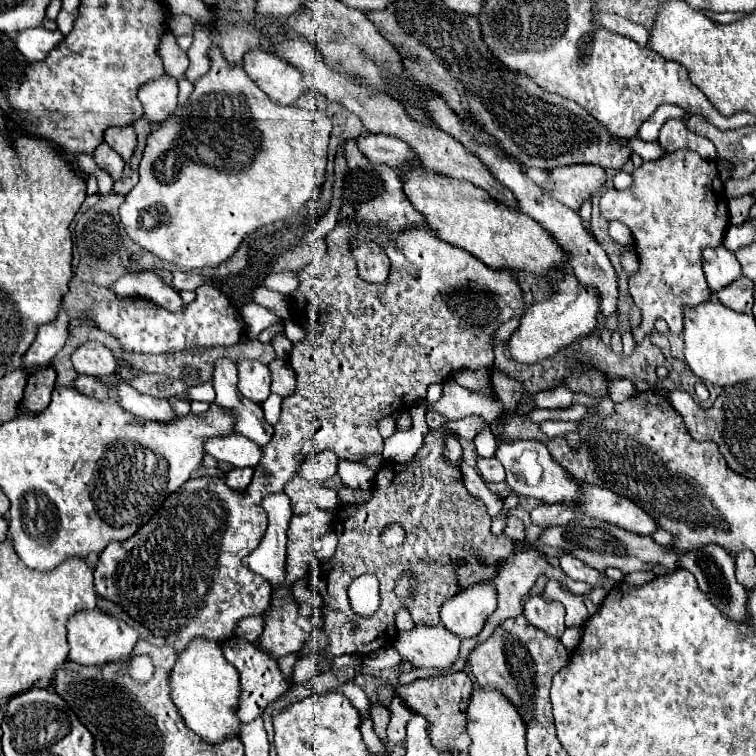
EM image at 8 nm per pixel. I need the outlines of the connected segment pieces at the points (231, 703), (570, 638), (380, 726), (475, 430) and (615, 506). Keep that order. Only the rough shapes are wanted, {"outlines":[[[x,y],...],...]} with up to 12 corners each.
{"outlines":[[[196,639],[170,673],[184,723],[208,745],[240,735],[240,673]],[[568,627],[560,637],[568,651],[582,641],[582,627]],[[370,703],[374,731],[386,745],[390,711],[380,703]],[[480,415],[448,421],[452,433],[474,439],[490,423]],[[584,485],[584,515],[652,535],[658,529],[628,497]]]}

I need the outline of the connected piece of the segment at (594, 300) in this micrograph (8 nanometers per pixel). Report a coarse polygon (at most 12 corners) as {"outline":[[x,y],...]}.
{"outline":[[574,275],[534,303],[508,339],[510,357],[536,365],[590,335],[594,289]]}

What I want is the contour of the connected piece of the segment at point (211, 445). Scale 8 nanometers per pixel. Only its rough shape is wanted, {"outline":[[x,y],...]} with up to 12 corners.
{"outline":[[242,435],[212,437],[206,453],[256,469],[262,449]]}

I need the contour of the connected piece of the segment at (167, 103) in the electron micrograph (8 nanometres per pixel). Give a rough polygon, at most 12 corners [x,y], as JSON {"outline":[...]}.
{"outline":[[162,77],[142,85],[144,119],[166,121],[176,111],[178,83]]}

